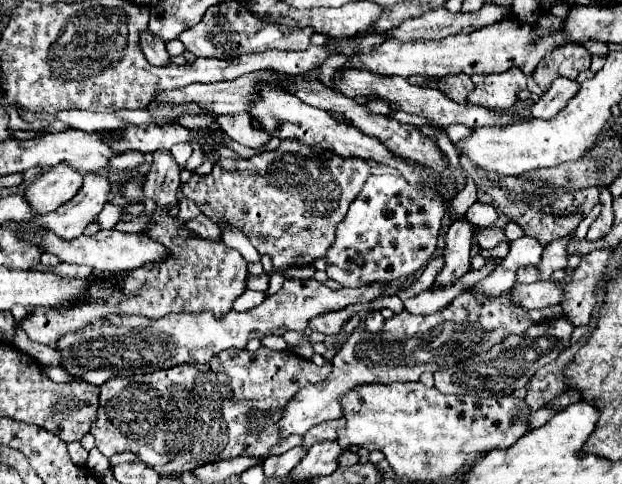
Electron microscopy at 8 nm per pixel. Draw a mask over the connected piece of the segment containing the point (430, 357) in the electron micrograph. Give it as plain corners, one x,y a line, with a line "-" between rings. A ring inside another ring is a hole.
463,290
451,304
433,314
411,314
409,310
395,314
385,322
385,328
379,334
357,328
345,340
341,352
335,354
331,374
321,384
311,384
299,390
283,408
283,418
279,422
281,438
287,438
289,434
305,434
315,424
341,418
341,398
357,386
417,382
423,372
433,374
457,368
459,362
465,362
473,354
489,352
509,334
523,334
533,324
529,312
515,304
509,292
491,298
473,290

